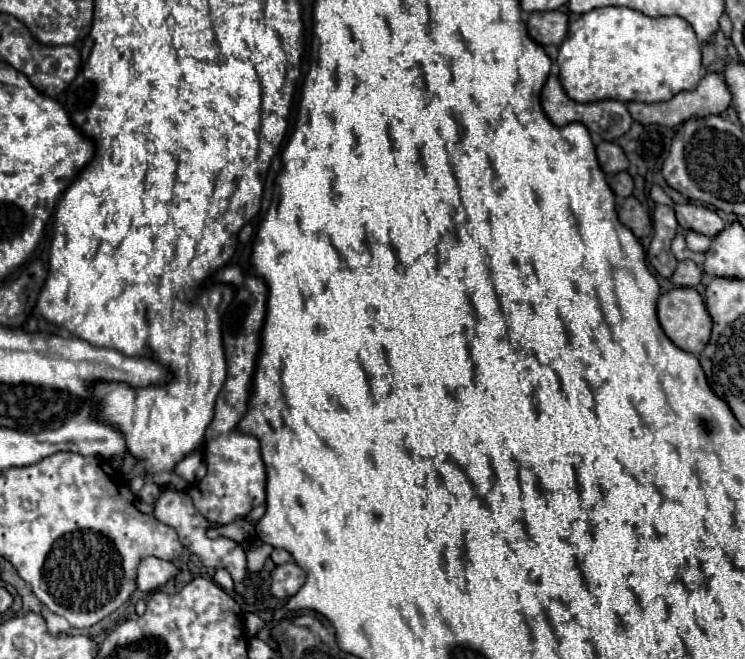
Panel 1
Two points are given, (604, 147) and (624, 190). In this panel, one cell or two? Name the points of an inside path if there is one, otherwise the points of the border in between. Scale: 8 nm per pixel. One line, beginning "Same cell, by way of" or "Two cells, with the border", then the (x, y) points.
Two cells, with the border (607, 176), (627, 171)

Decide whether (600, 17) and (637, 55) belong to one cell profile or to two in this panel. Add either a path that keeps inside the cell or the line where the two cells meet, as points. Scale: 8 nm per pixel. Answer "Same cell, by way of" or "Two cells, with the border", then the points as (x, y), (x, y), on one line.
Same cell, by way of (608, 44), (636, 56)

